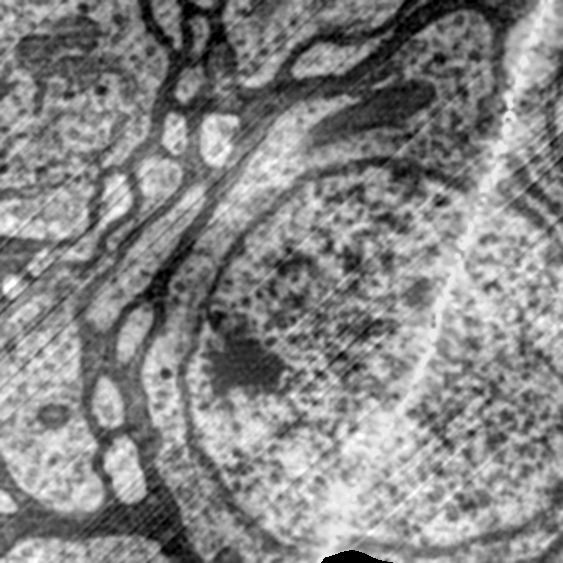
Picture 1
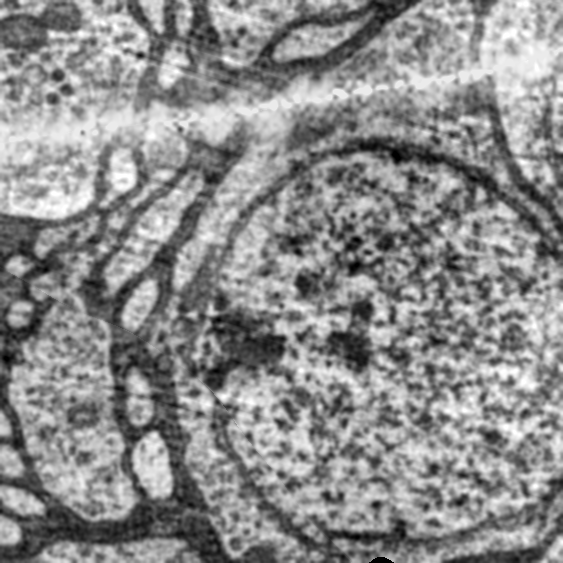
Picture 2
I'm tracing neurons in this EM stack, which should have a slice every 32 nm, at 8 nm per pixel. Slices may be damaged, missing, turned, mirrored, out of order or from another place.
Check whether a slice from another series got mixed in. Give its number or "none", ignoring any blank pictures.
none

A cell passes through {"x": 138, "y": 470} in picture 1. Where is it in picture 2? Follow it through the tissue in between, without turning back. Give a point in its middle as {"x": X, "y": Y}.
{"x": 150, "y": 458}

